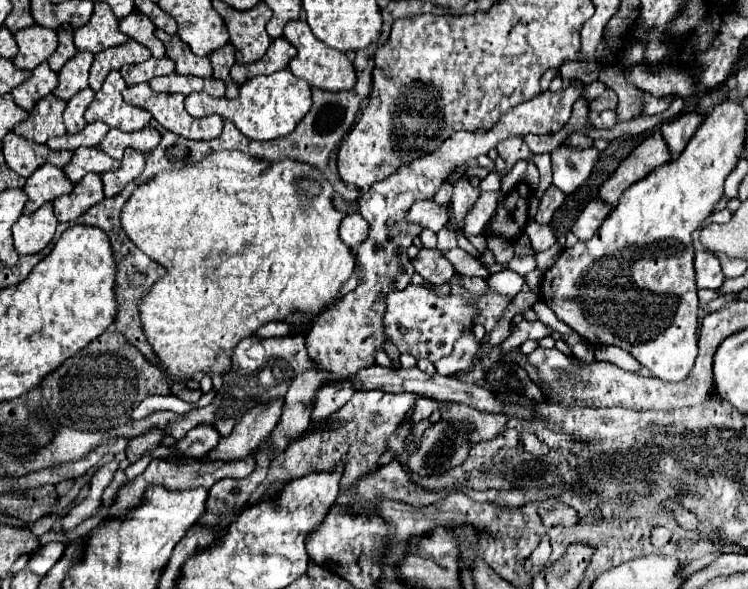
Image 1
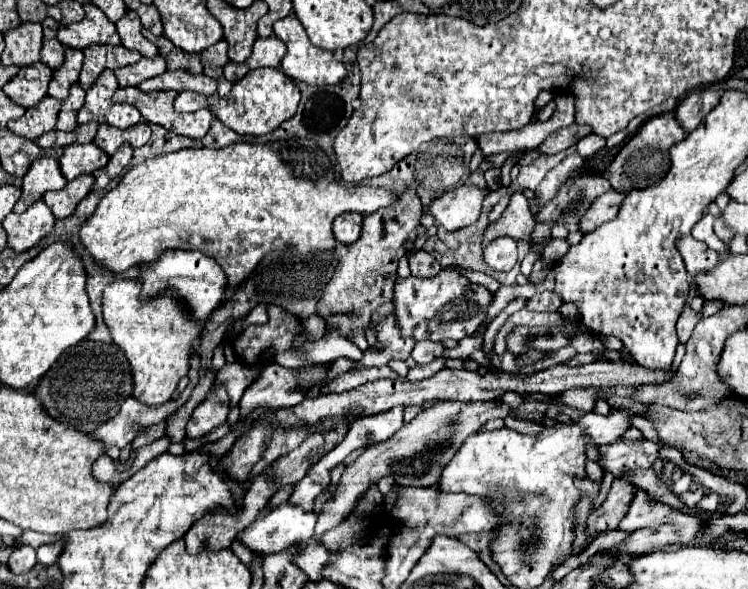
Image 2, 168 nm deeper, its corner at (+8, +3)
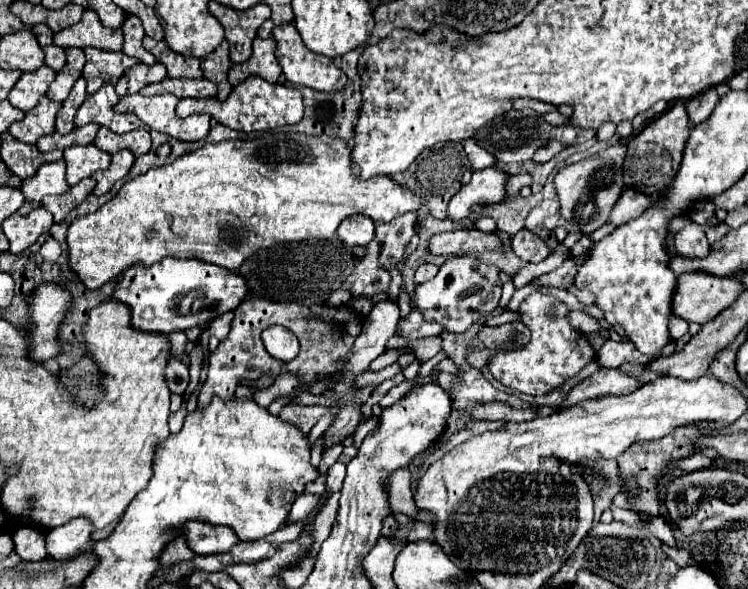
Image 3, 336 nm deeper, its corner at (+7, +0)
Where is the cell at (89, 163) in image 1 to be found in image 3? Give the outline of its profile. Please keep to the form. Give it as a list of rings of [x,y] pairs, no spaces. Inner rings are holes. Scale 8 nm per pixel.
[[[69,146],[65,150],[65,162],[67,162],[67,182],[69,186],[75,186],[79,180],[95,174],[97,170],[107,170],[111,164],[111,156],[99,148],[91,146]]]

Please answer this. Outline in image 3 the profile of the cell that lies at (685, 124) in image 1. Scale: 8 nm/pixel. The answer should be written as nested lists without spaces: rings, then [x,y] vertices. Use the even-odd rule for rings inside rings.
[[[709,88],[703,94],[691,98],[687,102],[687,112],[689,112],[691,124],[701,124],[703,120],[707,120],[711,116],[717,100],[719,100],[719,94],[717,94],[715,88]]]

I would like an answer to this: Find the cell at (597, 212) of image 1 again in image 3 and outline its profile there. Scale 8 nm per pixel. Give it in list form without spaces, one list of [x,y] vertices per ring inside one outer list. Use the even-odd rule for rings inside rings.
[[[627,188],[615,204],[615,210],[611,210],[611,224],[621,226],[633,218],[639,218],[647,208],[651,208],[651,198],[639,190]]]

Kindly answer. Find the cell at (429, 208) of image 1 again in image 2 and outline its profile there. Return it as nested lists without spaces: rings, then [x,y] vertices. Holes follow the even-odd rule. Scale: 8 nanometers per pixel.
[[[462,185],[454,191],[448,191],[434,199],[428,207],[424,207],[424,213],[432,215],[438,225],[442,225],[448,231],[456,231],[460,227],[466,227],[474,223],[480,215],[484,191]]]

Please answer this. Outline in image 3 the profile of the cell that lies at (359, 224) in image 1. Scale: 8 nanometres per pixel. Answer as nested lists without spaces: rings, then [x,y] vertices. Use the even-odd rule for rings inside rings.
[[[353,214],[339,224],[337,234],[347,246],[367,246],[375,238],[375,222],[365,214]]]

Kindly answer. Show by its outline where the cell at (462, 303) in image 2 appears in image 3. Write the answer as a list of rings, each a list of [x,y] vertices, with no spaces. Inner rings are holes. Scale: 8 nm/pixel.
[[[475,254],[447,258],[439,266],[439,274],[429,282],[419,284],[415,290],[415,306],[423,312],[425,320],[429,322],[437,320],[449,332],[465,332],[477,320],[483,322],[485,318],[489,318],[497,308],[499,298],[501,298],[499,268],[489,262],[481,262]]]

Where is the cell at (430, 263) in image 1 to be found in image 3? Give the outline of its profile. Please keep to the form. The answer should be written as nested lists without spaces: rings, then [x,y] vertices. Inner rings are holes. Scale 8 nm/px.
[[[421,264],[417,268],[417,272],[415,272],[415,282],[423,284],[423,282],[431,280],[435,274],[437,274],[437,266],[435,264]]]

